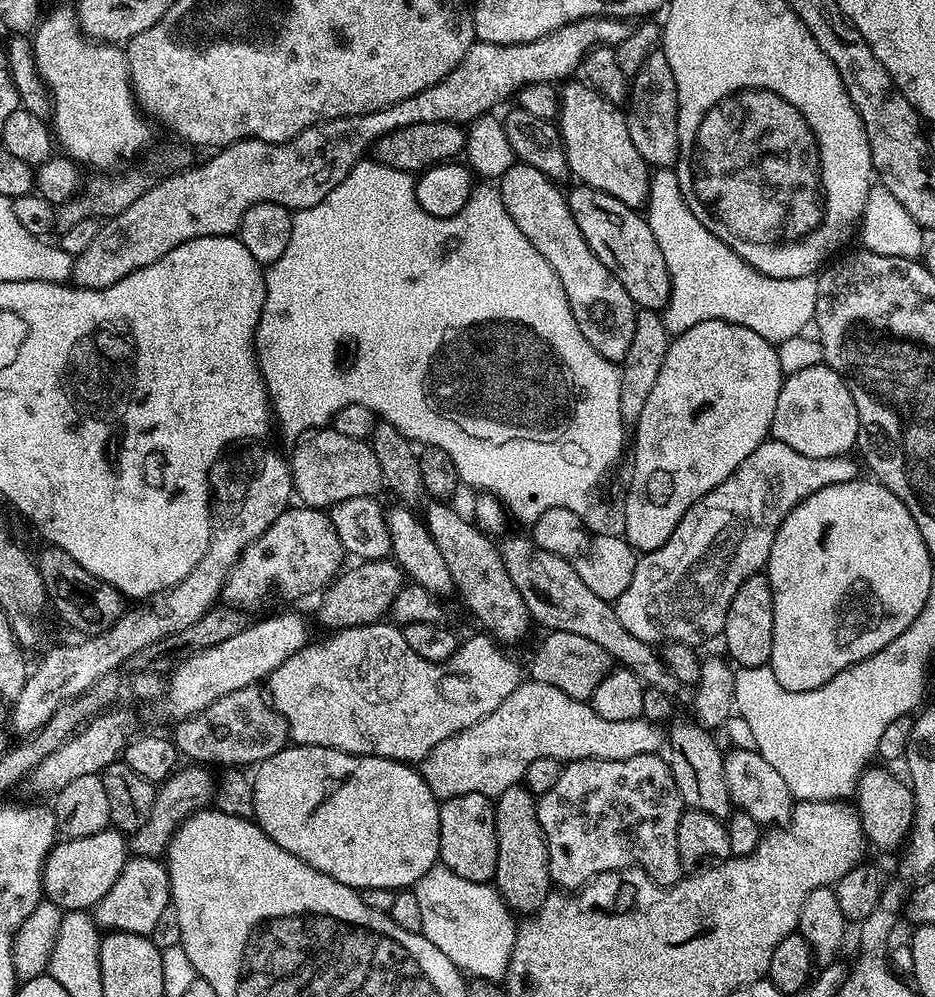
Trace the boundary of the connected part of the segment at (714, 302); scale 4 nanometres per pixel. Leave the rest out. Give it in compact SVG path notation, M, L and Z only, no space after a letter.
M658 168L651 173L652 181L648 191L646 219L654 238L658 242L658 250L662 250L662 258L666 258L666 270L672 279L672 299L667 311L688 312L688 320L725 320L738 326L746 326L754 330L754 334L762 334L762 338L773 342L781 342L791 336L801 335L815 321L816 303L818 302L818 286L816 276L802 278L774 278L758 271L746 263L738 253L726 242L719 240L686 206L680 183L672 168Z

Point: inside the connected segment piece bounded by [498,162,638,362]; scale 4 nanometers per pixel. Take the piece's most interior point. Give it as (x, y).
(605, 313)

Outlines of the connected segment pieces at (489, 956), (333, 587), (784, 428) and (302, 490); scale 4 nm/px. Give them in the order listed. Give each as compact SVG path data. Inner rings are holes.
M427 875L414 885L422 910L422 935L434 942L461 973L480 980L503 981L518 931L517 921L512 921L513 913L503 896L492 886L432 888L432 879Z
M391 559L356 562L352 569L341 571L336 579L323 589L316 616L327 630L357 628L377 623L389 611L402 587L402 573Z
M823 362L789 375L780 388L778 406L774 406L770 436L778 442L786 442L786 446L798 450L798 454L806 454L806 458L834 458L851 453L858 438L858 406L854 406L854 398L844 379Z
M325 426L302 433L293 444L296 445L290 455L292 486L301 505L328 510L350 498L376 496L384 488L382 466L368 440L346 438L336 428Z

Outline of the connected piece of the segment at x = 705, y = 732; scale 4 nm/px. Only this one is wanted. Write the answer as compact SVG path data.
M684 720L677 728L667 729L668 769L672 771L674 782L688 808L697 808L711 816L727 817L734 805L726 786L724 752L716 745L715 738L711 736L713 733L707 727L699 722L691 722Z

